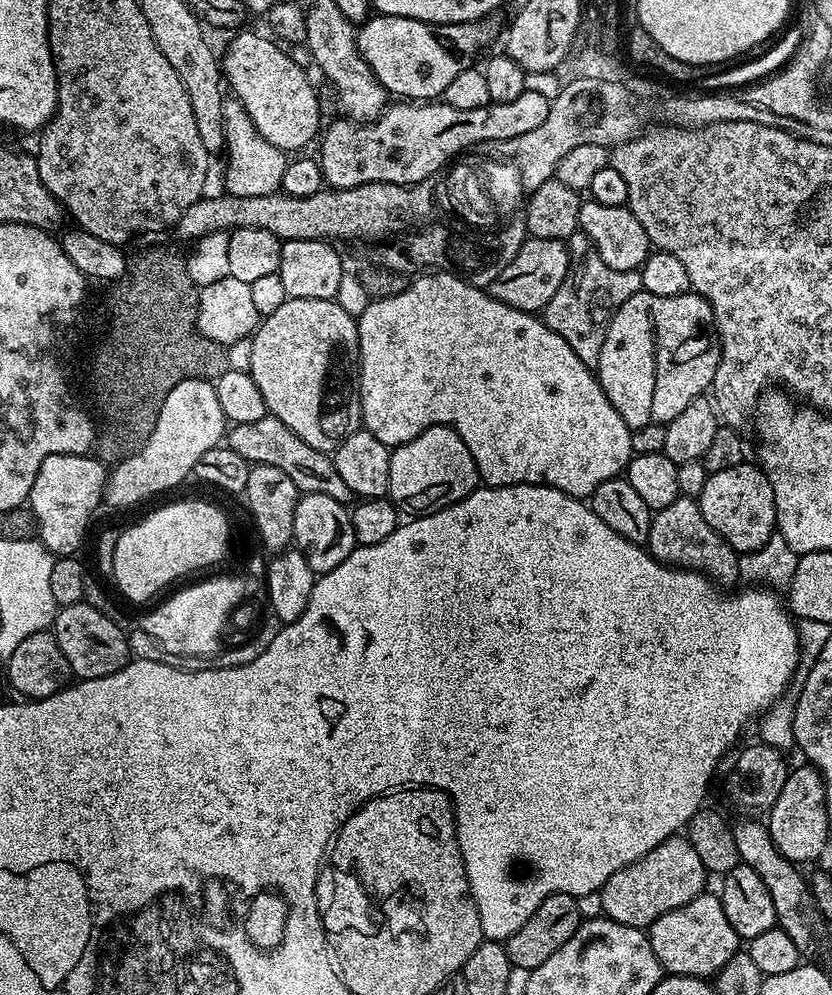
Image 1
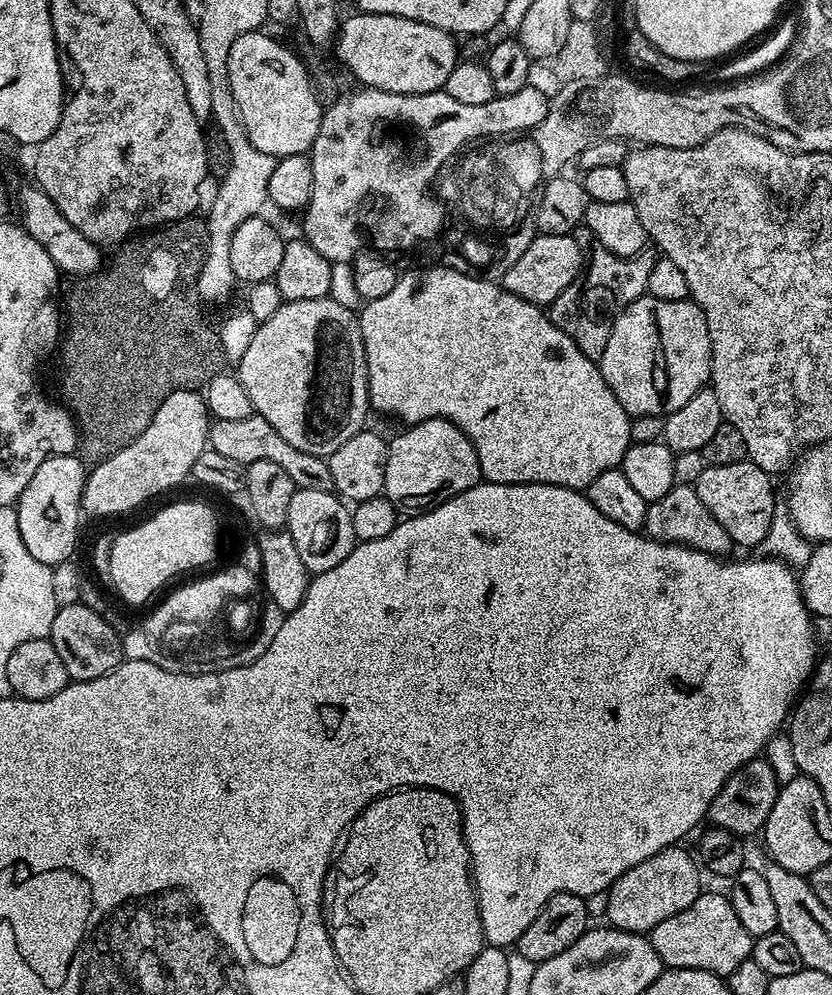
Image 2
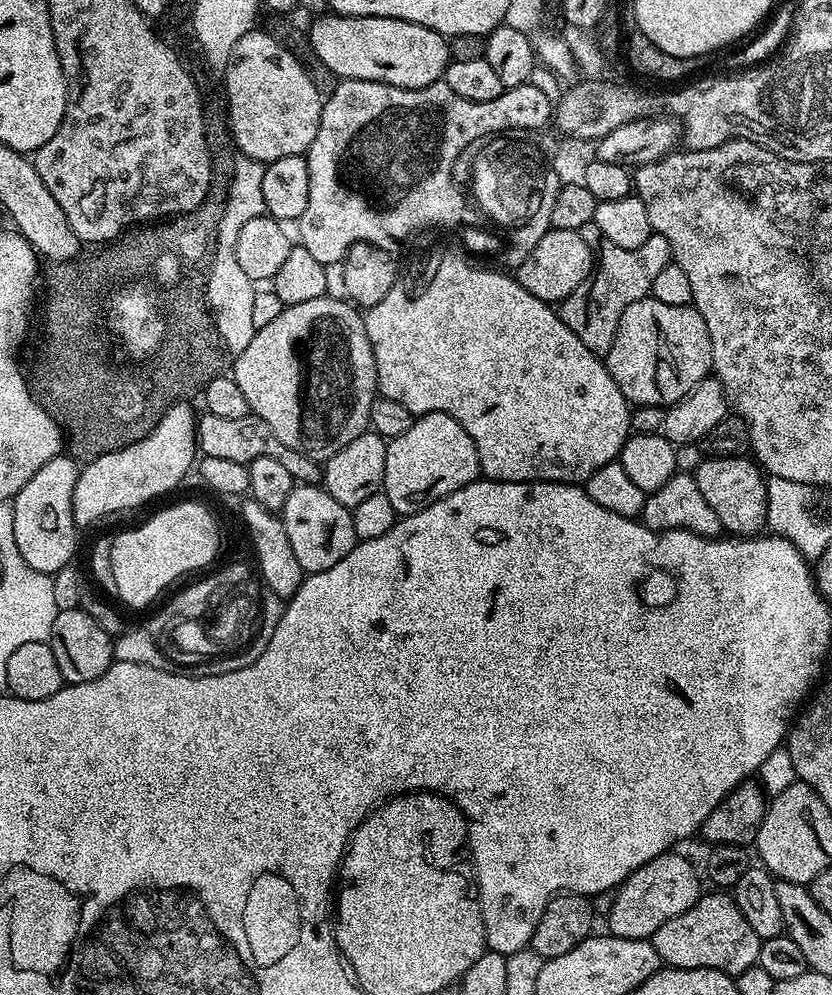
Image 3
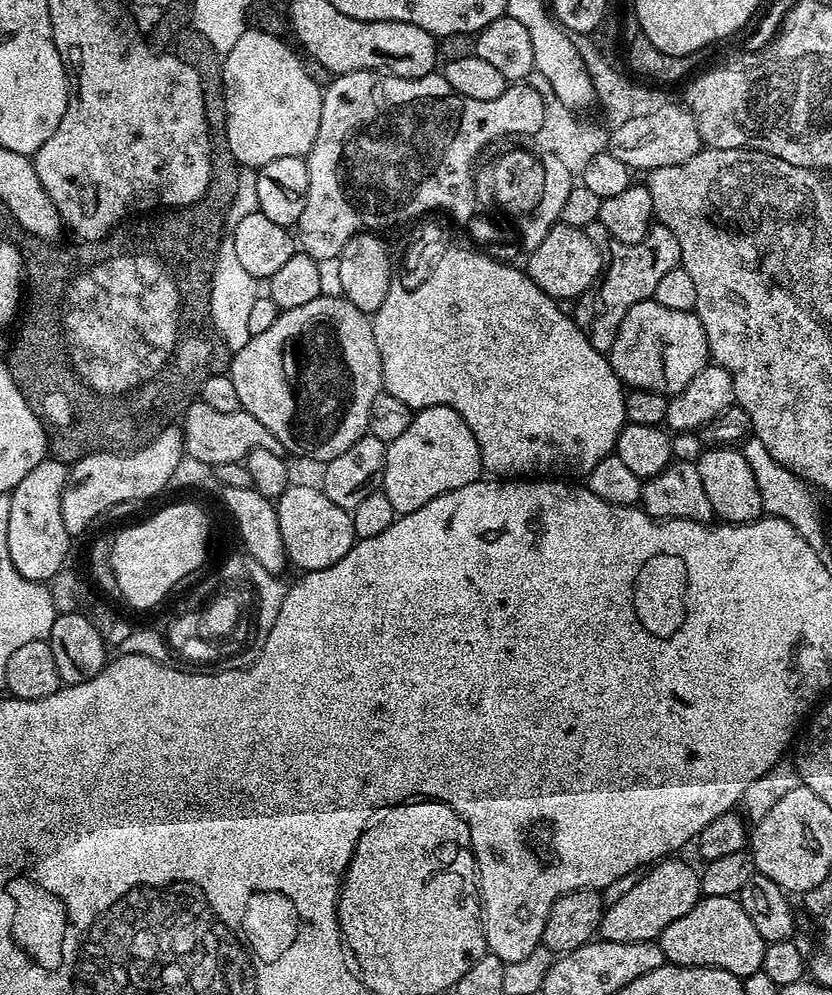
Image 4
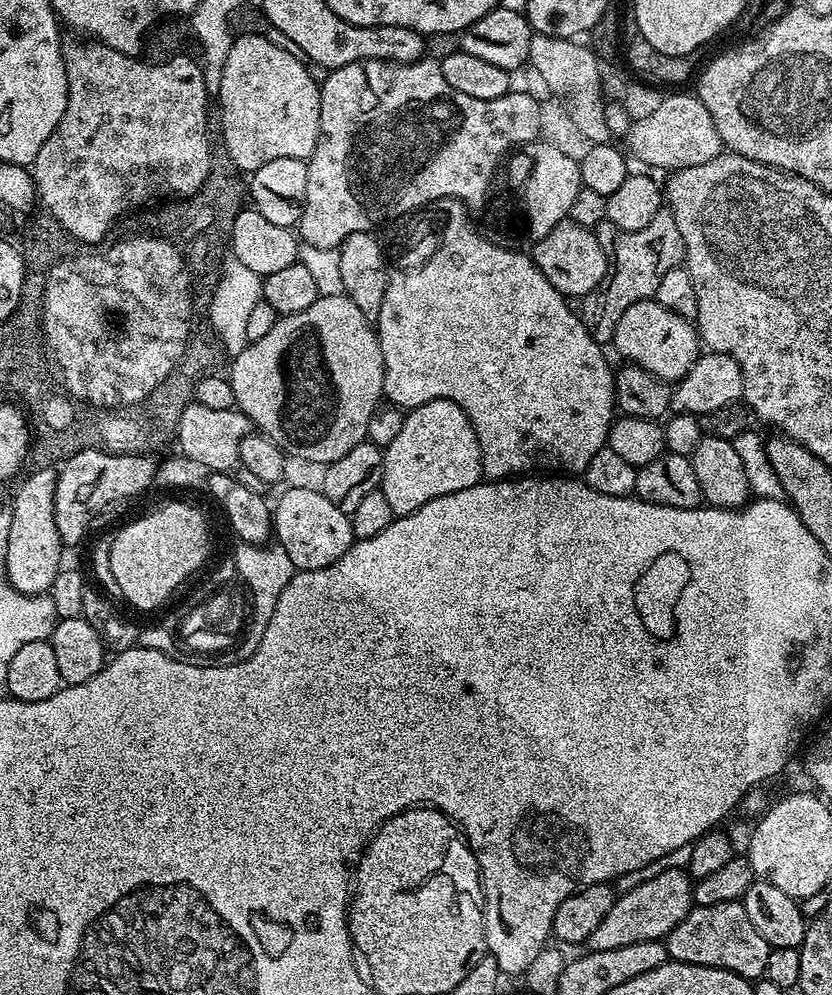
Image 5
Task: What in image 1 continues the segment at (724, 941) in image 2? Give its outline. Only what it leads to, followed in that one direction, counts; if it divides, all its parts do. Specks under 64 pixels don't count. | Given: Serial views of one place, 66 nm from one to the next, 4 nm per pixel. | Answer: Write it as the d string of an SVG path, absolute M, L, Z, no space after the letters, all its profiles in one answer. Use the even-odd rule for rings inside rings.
M701 892L690 902L670 909L648 925L648 941L665 973L712 978L736 952L741 951L741 938L734 926L730 926L730 918L726 918L726 910L722 910L719 895L712 893L711 896L710 892Z

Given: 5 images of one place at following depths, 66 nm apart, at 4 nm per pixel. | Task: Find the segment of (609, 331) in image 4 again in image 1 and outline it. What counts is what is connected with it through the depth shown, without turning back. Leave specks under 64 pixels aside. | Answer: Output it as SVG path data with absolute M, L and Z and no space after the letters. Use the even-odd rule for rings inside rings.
M577 230L570 234L566 243L571 264L564 281L558 290L554 290L554 298L550 298L548 305L542 309L542 319L550 330L554 330L554 334L566 338L570 350L574 350L574 354L578 354L588 368L595 369L614 314L626 298L641 291L640 274L639 271L614 270L614 266L606 266L584 232Z

